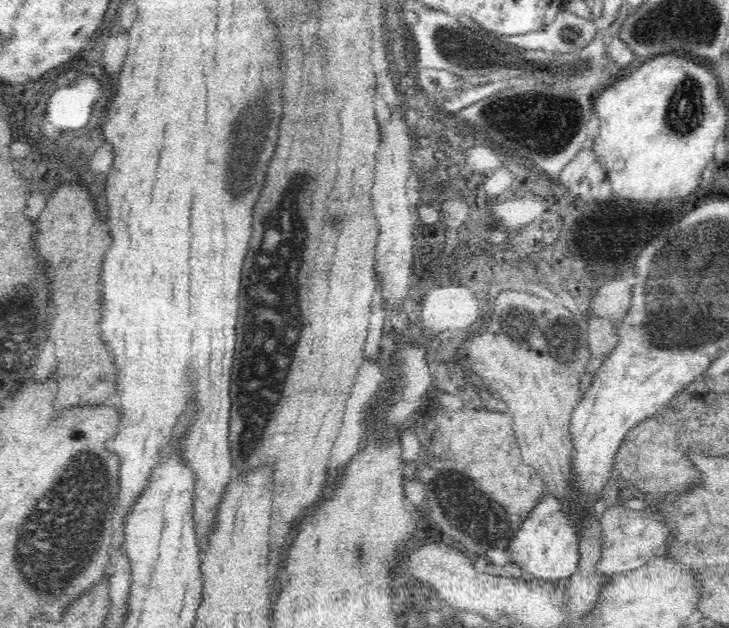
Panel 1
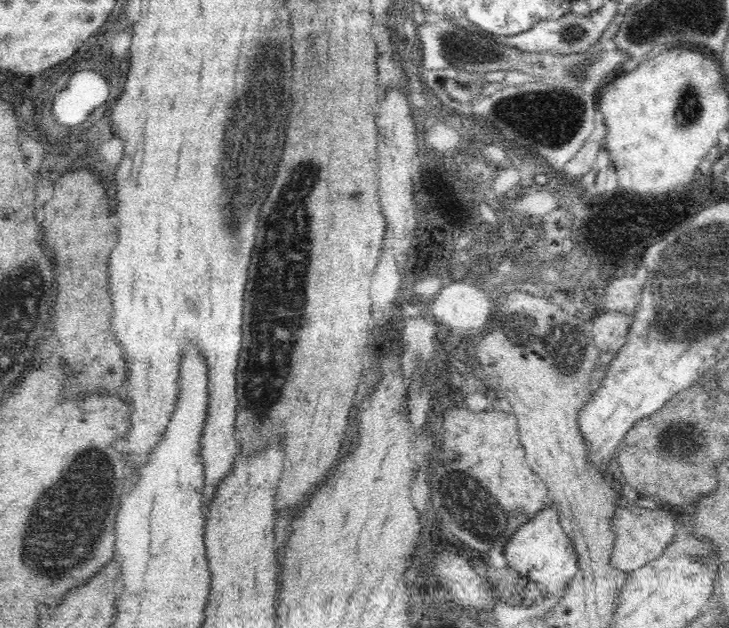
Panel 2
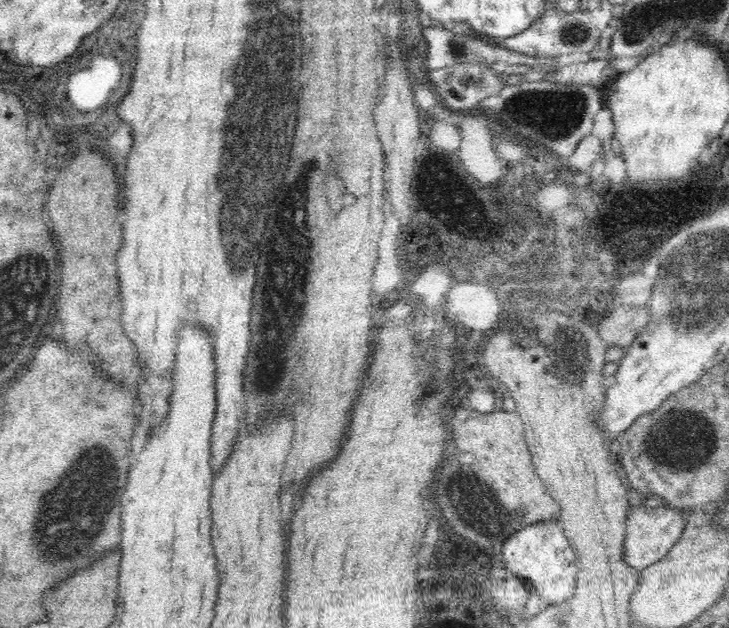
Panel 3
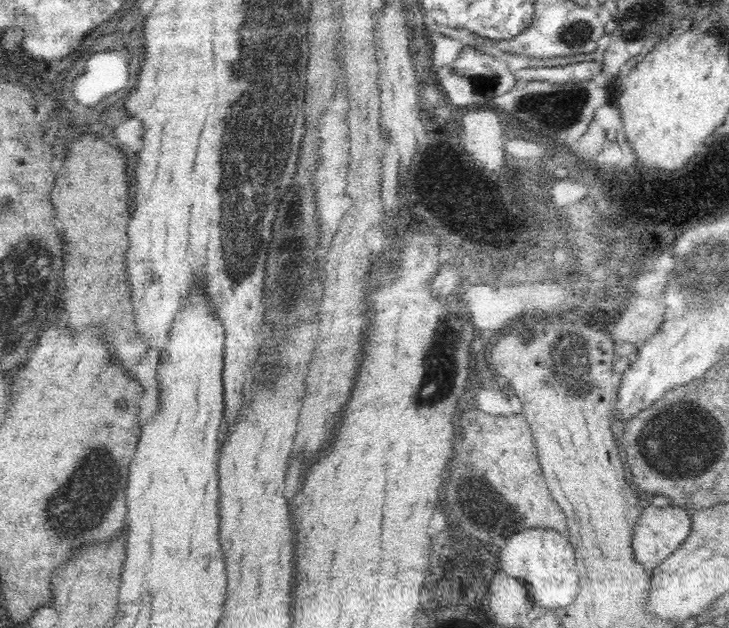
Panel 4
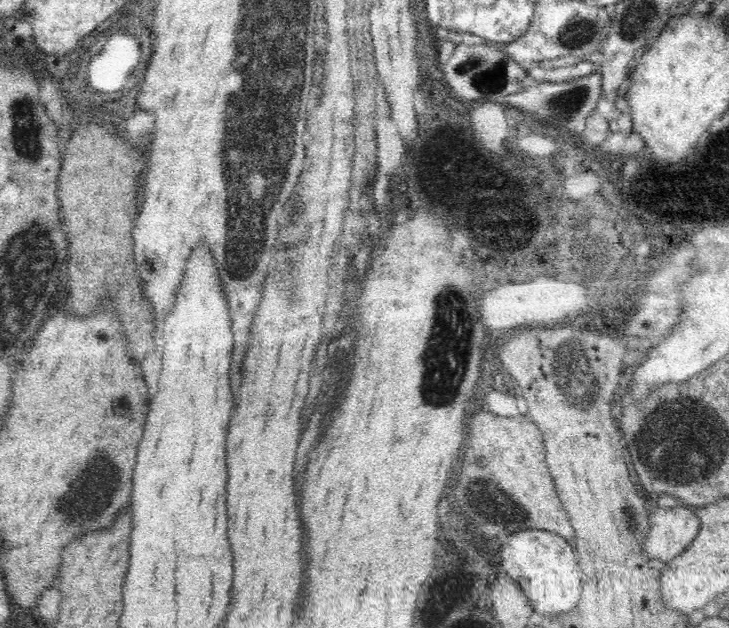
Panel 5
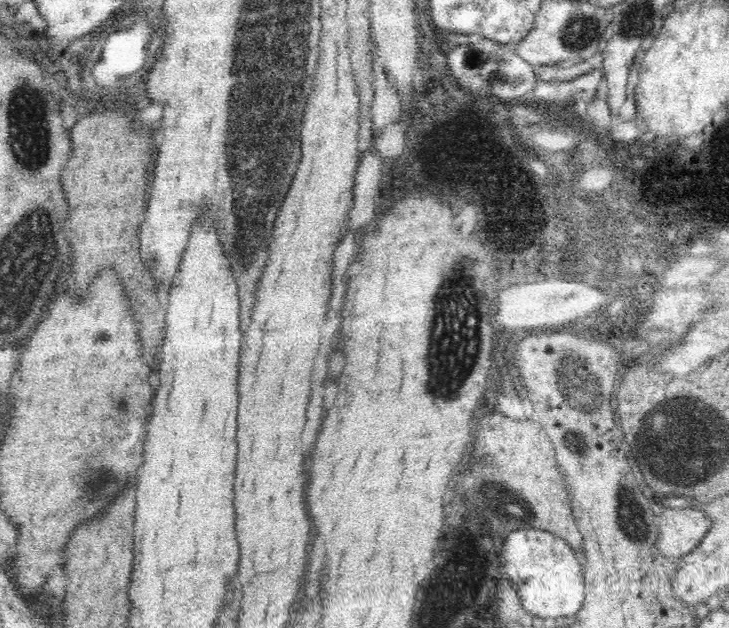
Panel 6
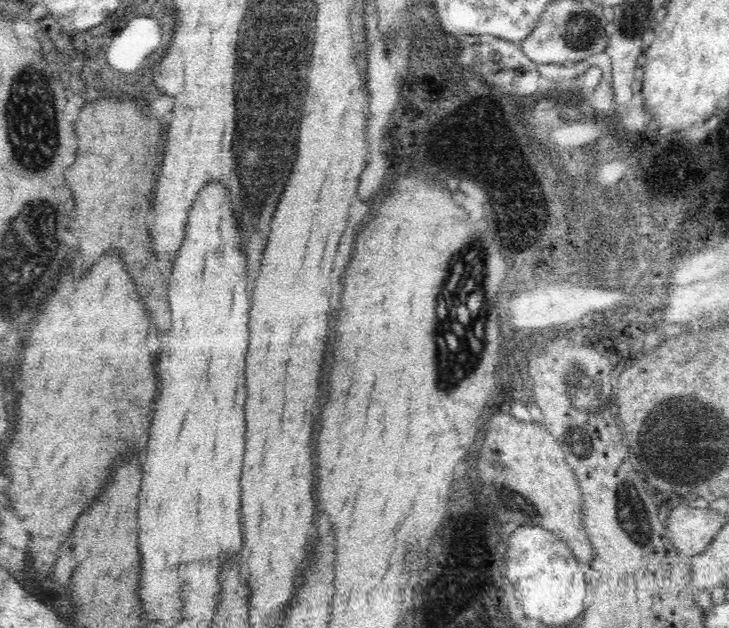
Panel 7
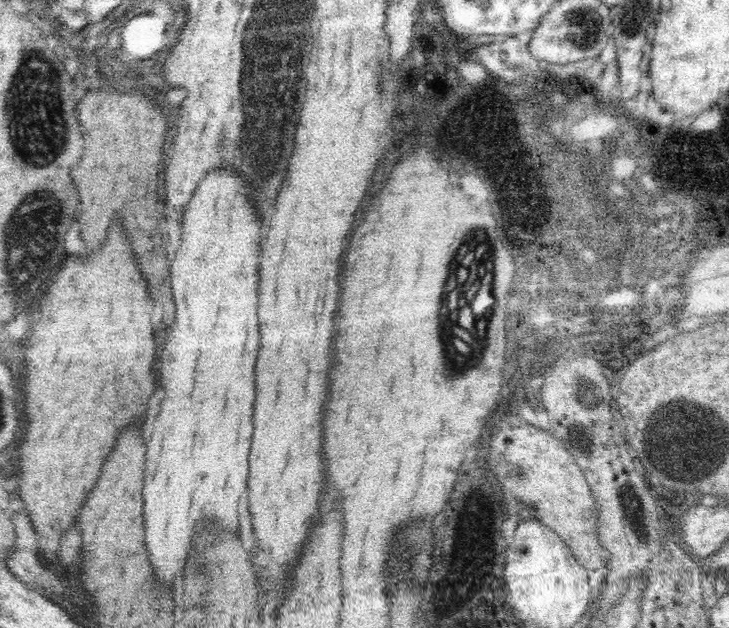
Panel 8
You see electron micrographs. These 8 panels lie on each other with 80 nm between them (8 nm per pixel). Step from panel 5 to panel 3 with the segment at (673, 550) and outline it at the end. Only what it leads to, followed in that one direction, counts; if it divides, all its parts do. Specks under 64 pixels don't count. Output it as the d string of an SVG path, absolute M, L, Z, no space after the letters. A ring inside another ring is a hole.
M645 504L632 505L626 517L623 561L632 568L641 570L653 565L678 542L684 532L686 514L672 506L648 507Z

